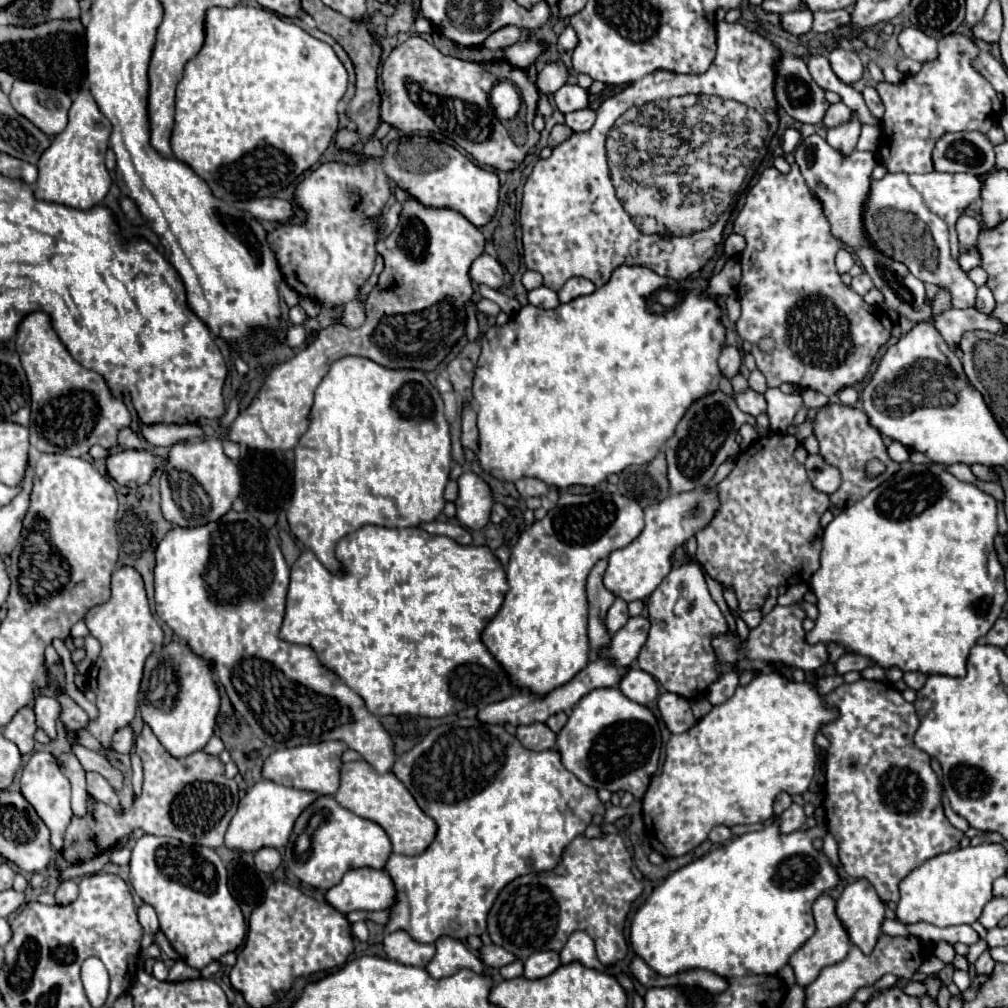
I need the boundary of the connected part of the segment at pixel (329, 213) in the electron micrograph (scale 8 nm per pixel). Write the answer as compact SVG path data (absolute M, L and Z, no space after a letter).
M426 136L392 140L382 158L366 158L356 166L348 166L342 162L320 164L294 190L294 204L306 212L306 220L300 224L286 222L284 226L282 224L276 226L276 230L268 232L268 246L276 256L276 262L280 266L286 284L294 288L300 296L318 302L322 308L334 310L340 306L342 310L340 322L348 328L360 328L366 318L366 304L358 300L358 292L374 270L374 260L376 260L374 244L380 238L380 230L384 228L382 208L390 198L390 180L394 180L420 204L432 208L456 210L474 226L488 224L498 208L498 190L500 190L498 176L494 172L478 168L474 162L470 162L450 144L436 142Z

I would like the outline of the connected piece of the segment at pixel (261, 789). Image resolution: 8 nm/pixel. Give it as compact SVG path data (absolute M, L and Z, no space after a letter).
M260 780L256 782L246 796L240 800L238 812L234 814L230 828L226 832L226 846L228 848L238 848L244 852L256 852L264 846L274 846L282 848L286 846L292 826L296 818L318 798L320 794L316 792L306 792L306 790L296 790L290 786L282 786L272 780Z

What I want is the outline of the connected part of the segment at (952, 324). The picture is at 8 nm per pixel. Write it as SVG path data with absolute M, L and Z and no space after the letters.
M950 308L950 312L944 312L936 318L936 328L948 342L948 346L954 350L960 342L960 336L966 330L985 330L997 335L1004 335L1004 326L990 315L978 312L976 308L966 308L966 310L956 310Z

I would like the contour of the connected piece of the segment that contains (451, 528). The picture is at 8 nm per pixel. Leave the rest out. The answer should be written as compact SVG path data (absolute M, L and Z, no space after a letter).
M434 520L434 522L428 522L428 524L420 524L420 526L422 526L428 534L448 536L448 538L460 542L460 544L472 544L470 532L468 532L464 526L456 524L456 522L438 522L438 520Z

